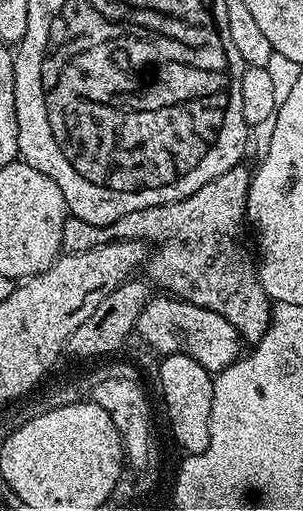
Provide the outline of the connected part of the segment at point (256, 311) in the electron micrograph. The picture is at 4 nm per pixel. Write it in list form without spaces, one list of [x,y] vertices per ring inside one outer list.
[[[241,163],[230,167],[230,171],[222,171],[218,179],[210,179],[206,187],[198,187],[194,195],[181,201],[166,203],[158,207],[146,207],[138,211],[130,211],[130,215],[122,215],[113,225],[87,225],[82,219],[69,215],[64,220],[62,239],[69,250],[93,249],[95,245],[107,245],[110,241],[164,241],[156,250],[151,250],[146,261],[147,280],[153,286],[161,285],[161,290],[167,291],[181,301],[189,301],[198,307],[206,307],[222,319],[229,321],[240,336],[241,342],[255,343],[272,322],[273,302],[269,301],[266,291],[260,282],[258,265],[248,258],[244,250],[244,241],[240,236],[246,229],[246,214],[248,212],[248,192],[252,182],[253,170],[247,164]]]

